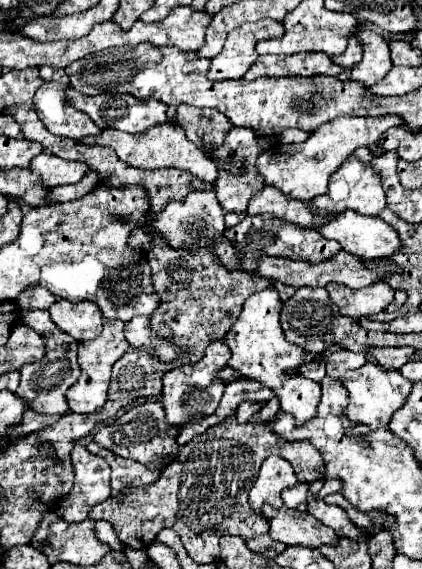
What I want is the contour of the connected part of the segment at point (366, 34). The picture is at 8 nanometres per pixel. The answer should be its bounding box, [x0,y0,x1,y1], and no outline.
[352,29,392,87]

